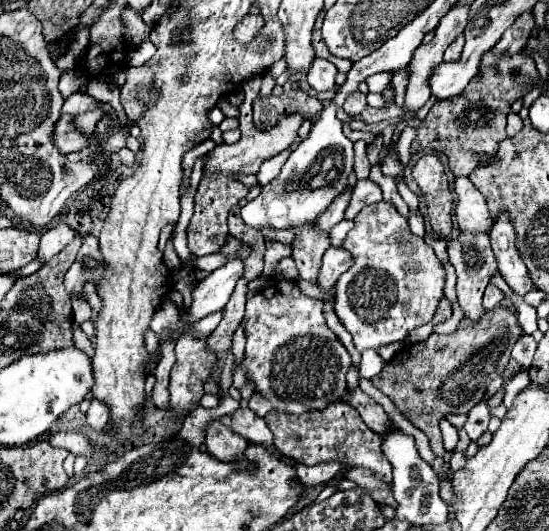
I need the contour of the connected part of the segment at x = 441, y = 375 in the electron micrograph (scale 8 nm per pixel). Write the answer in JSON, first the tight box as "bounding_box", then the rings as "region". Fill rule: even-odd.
{"bounding_box":[371,308,523,456],"region":[[[493,308],[483,314],[479,322],[459,322],[455,334],[431,334],[419,344],[405,346],[399,350],[383,372],[371,378],[373,386],[387,394],[395,406],[427,434],[435,456],[443,456],[445,448],[441,442],[439,420],[449,414],[469,412],[483,396],[489,382],[501,374],[509,362],[513,344],[521,338],[523,330],[517,322],[515,312],[505,308]]]}

